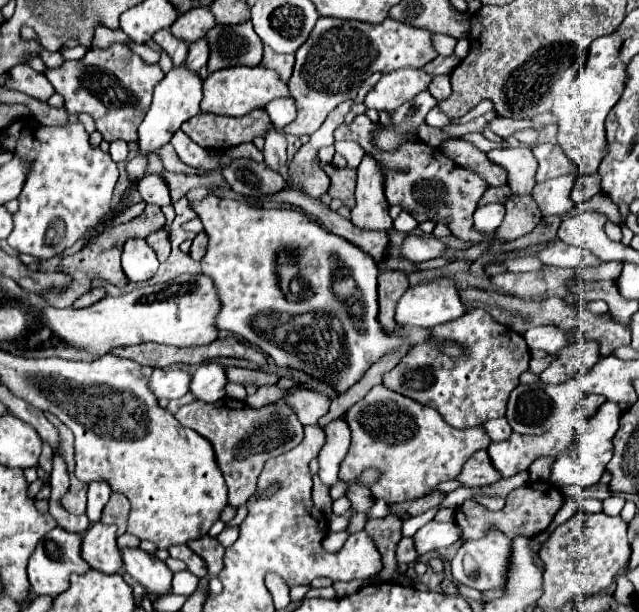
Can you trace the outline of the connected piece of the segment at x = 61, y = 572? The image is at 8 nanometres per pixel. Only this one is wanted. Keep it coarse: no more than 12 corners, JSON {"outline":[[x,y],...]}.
{"outline":[[48,531],[28,561],[36,595],[60,595],[92,567],[82,535]]}

